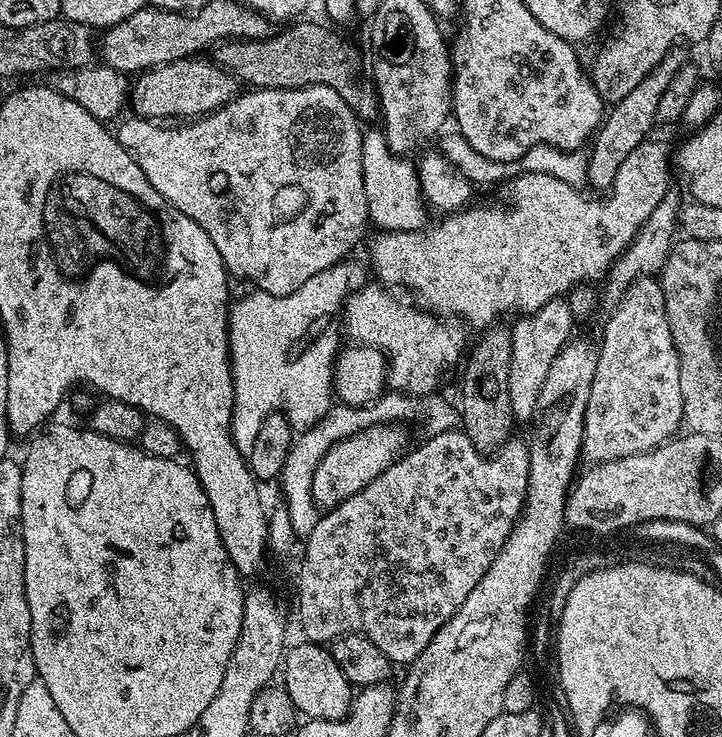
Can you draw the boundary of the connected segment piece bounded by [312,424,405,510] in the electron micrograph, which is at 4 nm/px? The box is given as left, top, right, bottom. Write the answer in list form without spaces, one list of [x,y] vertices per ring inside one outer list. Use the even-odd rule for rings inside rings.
[[[395,424],[376,425],[334,445],[314,470],[312,497],[317,509],[338,507],[343,500],[358,494],[358,490],[362,490],[370,482],[374,482],[374,478],[383,474],[393,460],[405,451],[402,429],[403,427]]]

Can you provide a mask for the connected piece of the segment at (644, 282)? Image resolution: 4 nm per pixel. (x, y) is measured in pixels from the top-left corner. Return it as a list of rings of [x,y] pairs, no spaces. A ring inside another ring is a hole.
[[[640,276],[622,294],[616,307],[607,313],[608,321],[604,324],[604,337],[598,340],[598,370],[594,374],[594,386],[590,386],[590,402],[586,402],[586,414],[584,415],[584,446],[583,455],[590,458],[592,464],[604,464],[607,460],[617,460],[623,456],[633,456],[639,452],[649,452],[651,448],[657,448],[681,431],[684,418],[684,407],[682,406],[682,386],[680,385],[680,363],[678,352],[674,346],[674,340],[670,334],[670,326],[666,322],[664,313],[664,295],[662,286],[656,276]]]

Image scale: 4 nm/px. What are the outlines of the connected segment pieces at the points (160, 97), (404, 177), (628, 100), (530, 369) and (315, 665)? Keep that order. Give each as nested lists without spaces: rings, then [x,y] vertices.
[[[189,58],[160,64],[135,77],[134,87],[130,92],[130,108],[137,117],[157,122],[168,122],[171,116],[199,118],[215,112],[223,104],[228,104],[241,91],[242,84],[215,59]]]
[[[365,131],[362,135],[362,174],[366,186],[368,219],[377,229],[386,232],[409,232],[425,227],[426,201],[420,193],[420,173],[411,159],[394,153],[383,131]]]
[[[677,46],[667,52],[654,71],[646,74],[646,78],[642,78],[642,82],[638,82],[638,86],[634,86],[634,90],[626,94],[626,98],[622,98],[607,109],[606,115],[590,140],[592,152],[587,153],[589,185],[593,184],[594,187],[601,188],[600,190],[611,188],[614,174],[618,174],[618,166],[622,166],[630,150],[634,150],[634,146],[649,139],[651,132],[648,131],[651,130],[652,124],[657,123],[656,111],[659,99],[680,68],[686,64],[682,49],[683,47]]]
[[[557,298],[546,302],[546,306],[542,306],[538,310],[521,315],[516,322],[517,324],[514,324],[512,328],[508,389],[510,390],[513,417],[517,421],[528,422],[536,414],[538,394],[542,390],[542,382],[546,382],[550,362],[554,362],[554,358],[560,353],[562,346],[568,343],[573,335],[574,321],[567,299]]]
[[[299,642],[287,649],[282,661],[282,687],[290,694],[290,702],[294,702],[297,713],[308,720],[341,720],[351,709],[354,697],[354,685],[348,681],[346,674],[338,670],[338,662],[334,662],[331,651],[325,645],[311,642]]]

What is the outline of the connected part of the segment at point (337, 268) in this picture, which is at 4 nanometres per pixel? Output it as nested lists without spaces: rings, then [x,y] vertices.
[[[341,262],[314,274],[314,278],[306,278],[306,282],[302,282],[302,286],[294,290],[294,294],[275,296],[252,290],[249,291],[249,296],[242,297],[237,304],[235,301],[229,307],[228,357],[232,359],[234,382],[231,430],[234,446],[238,446],[240,452],[246,454],[254,450],[254,441],[266,414],[286,410],[293,429],[303,430],[326,418],[328,411],[333,408],[332,370],[338,353],[336,343],[341,336],[338,331],[338,317],[354,289],[361,283],[359,280],[360,276],[352,262]]]

